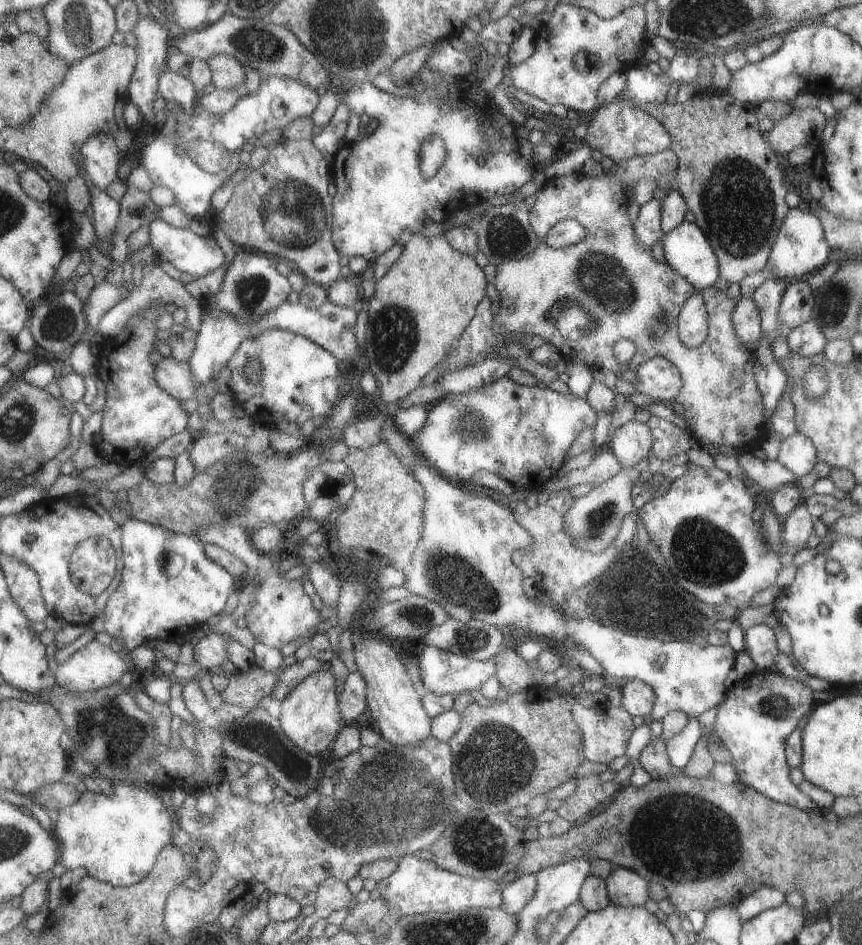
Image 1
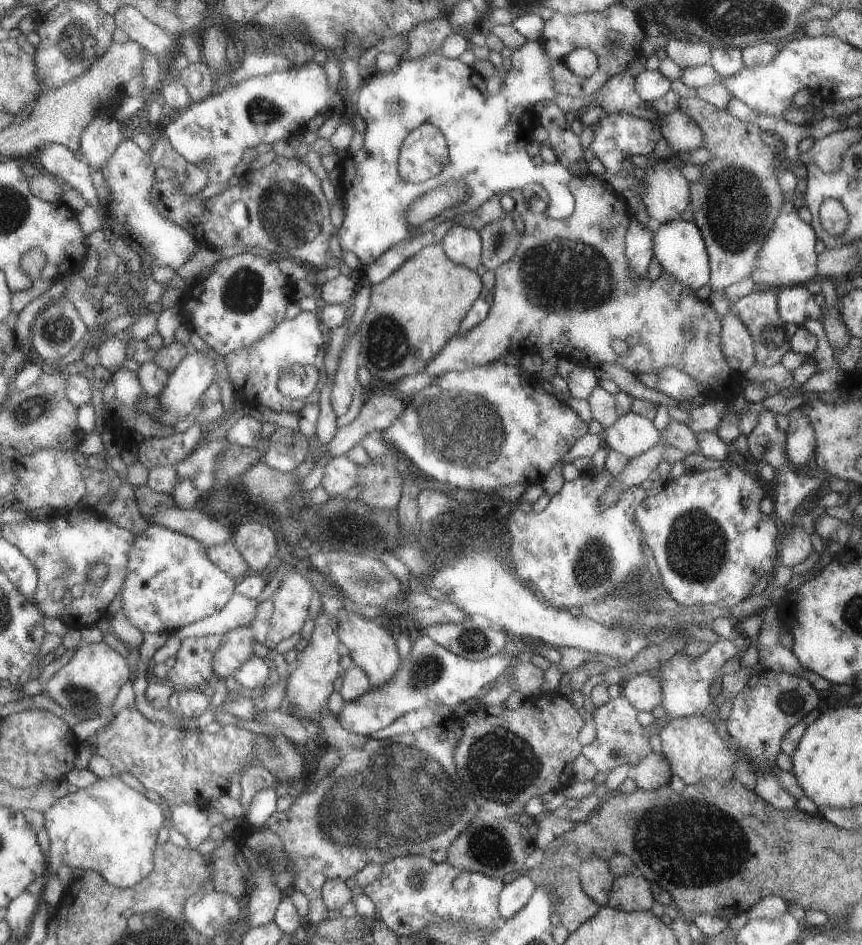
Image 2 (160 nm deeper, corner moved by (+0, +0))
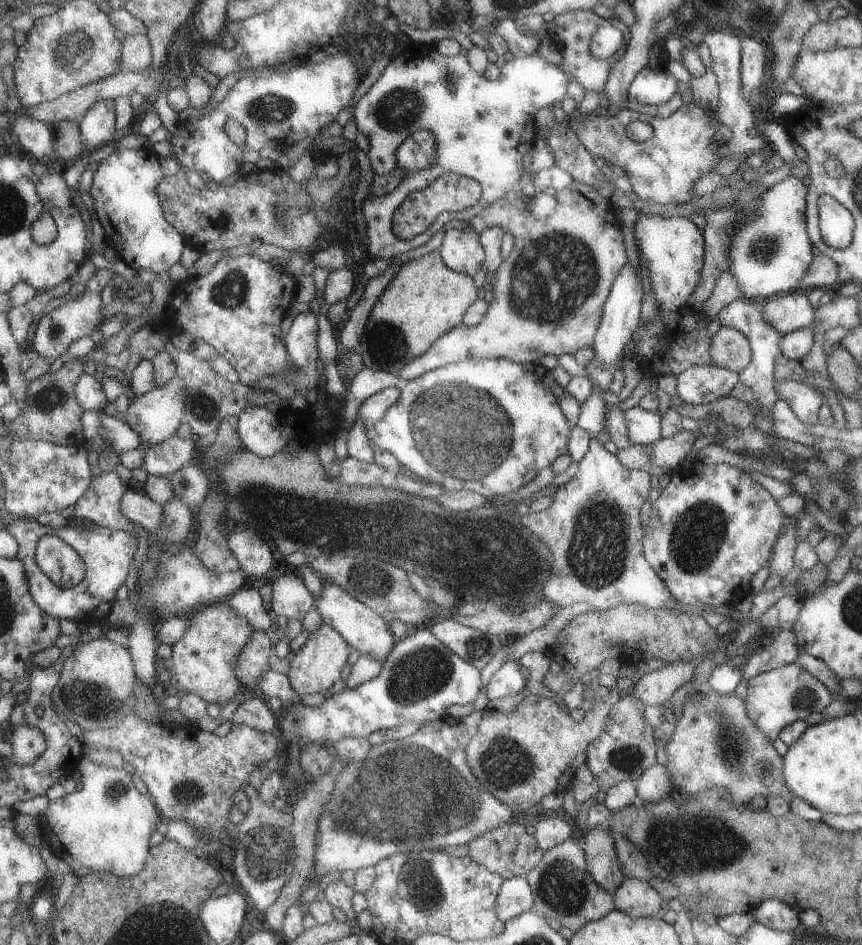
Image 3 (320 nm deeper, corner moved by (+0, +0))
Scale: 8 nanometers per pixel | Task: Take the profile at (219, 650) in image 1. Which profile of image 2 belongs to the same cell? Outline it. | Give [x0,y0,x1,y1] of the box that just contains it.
[213,625,255,679]

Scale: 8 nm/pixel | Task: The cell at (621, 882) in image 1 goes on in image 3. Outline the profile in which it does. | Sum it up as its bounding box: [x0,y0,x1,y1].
[612,878,661,917]

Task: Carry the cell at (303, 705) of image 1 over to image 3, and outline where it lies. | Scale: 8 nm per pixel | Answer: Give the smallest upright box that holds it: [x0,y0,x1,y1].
[287,622,352,694]

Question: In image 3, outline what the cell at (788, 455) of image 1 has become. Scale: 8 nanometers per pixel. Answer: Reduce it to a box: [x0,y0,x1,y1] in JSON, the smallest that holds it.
[773,381,822,426]

